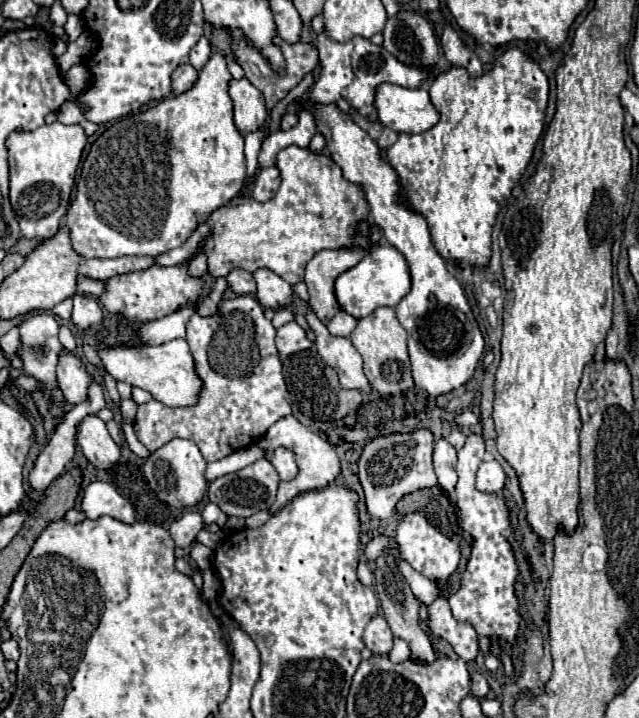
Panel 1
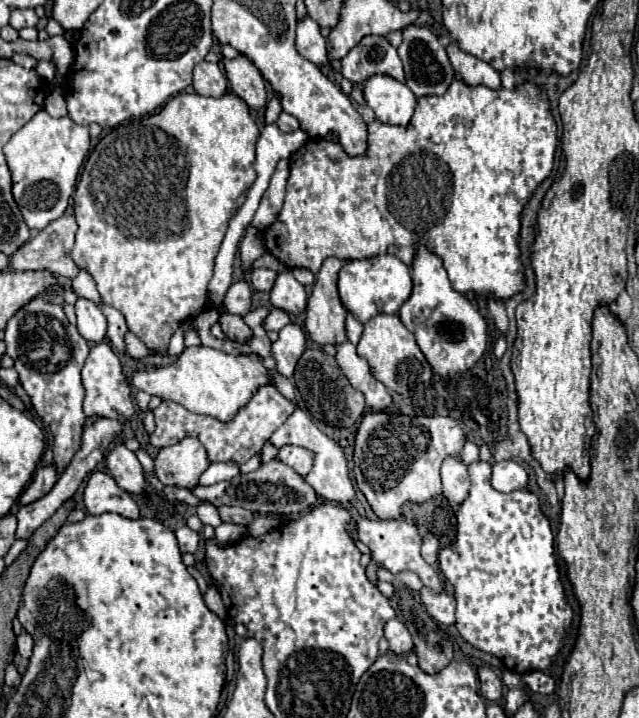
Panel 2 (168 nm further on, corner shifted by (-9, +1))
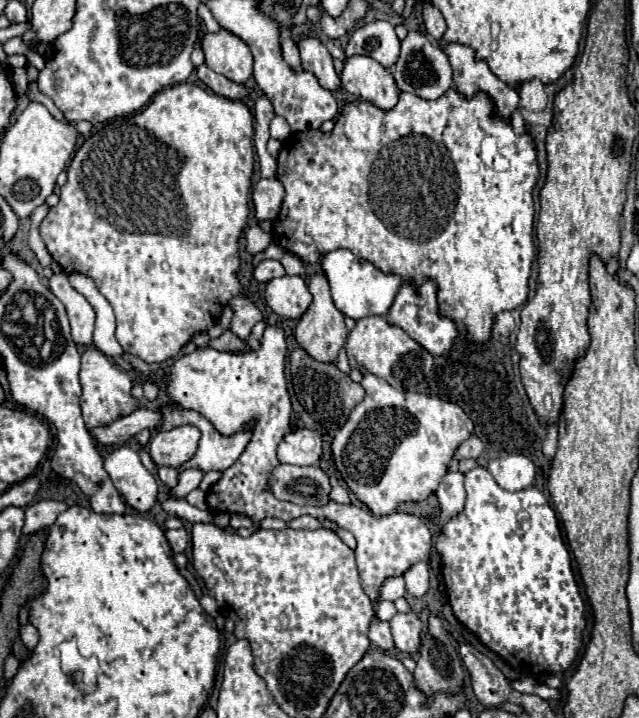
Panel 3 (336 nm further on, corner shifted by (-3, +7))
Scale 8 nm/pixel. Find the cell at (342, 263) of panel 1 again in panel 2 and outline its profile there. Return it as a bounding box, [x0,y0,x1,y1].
[306,257,348,347]

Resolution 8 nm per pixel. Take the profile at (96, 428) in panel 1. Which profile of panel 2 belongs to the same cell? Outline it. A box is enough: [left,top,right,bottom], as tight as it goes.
[106,441,146,495]

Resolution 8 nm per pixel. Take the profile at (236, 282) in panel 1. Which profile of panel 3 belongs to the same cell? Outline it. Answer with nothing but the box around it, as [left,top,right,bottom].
[254,259,286,283]

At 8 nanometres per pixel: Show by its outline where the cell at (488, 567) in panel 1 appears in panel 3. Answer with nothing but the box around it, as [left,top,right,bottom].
[436,467,586,677]

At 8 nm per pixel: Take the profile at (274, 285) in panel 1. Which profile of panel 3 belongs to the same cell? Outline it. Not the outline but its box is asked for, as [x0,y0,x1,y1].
[266,275,312,319]

